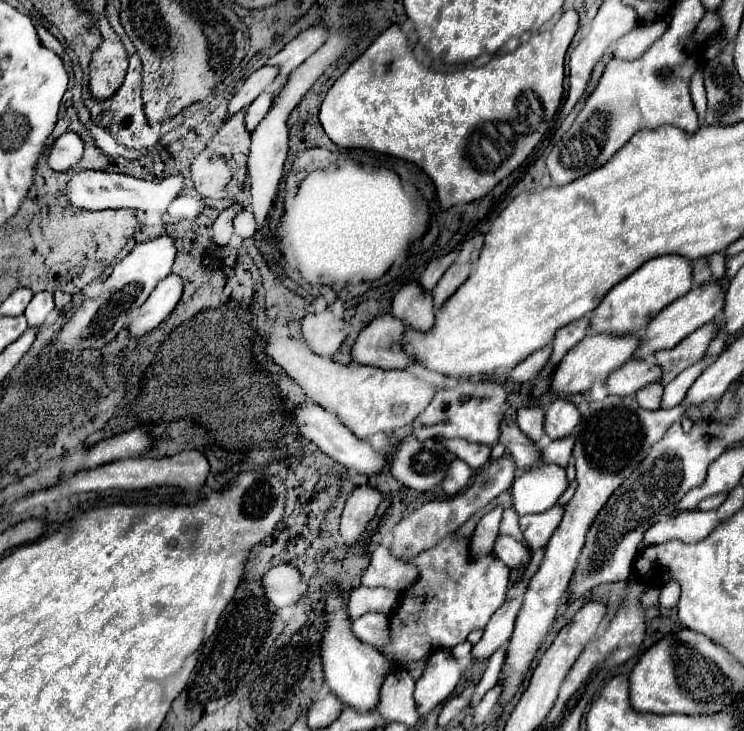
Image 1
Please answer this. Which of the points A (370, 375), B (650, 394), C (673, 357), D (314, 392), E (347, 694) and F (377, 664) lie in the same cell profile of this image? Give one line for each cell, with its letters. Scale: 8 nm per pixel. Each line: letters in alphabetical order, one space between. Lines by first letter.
A D
B
C
E F

